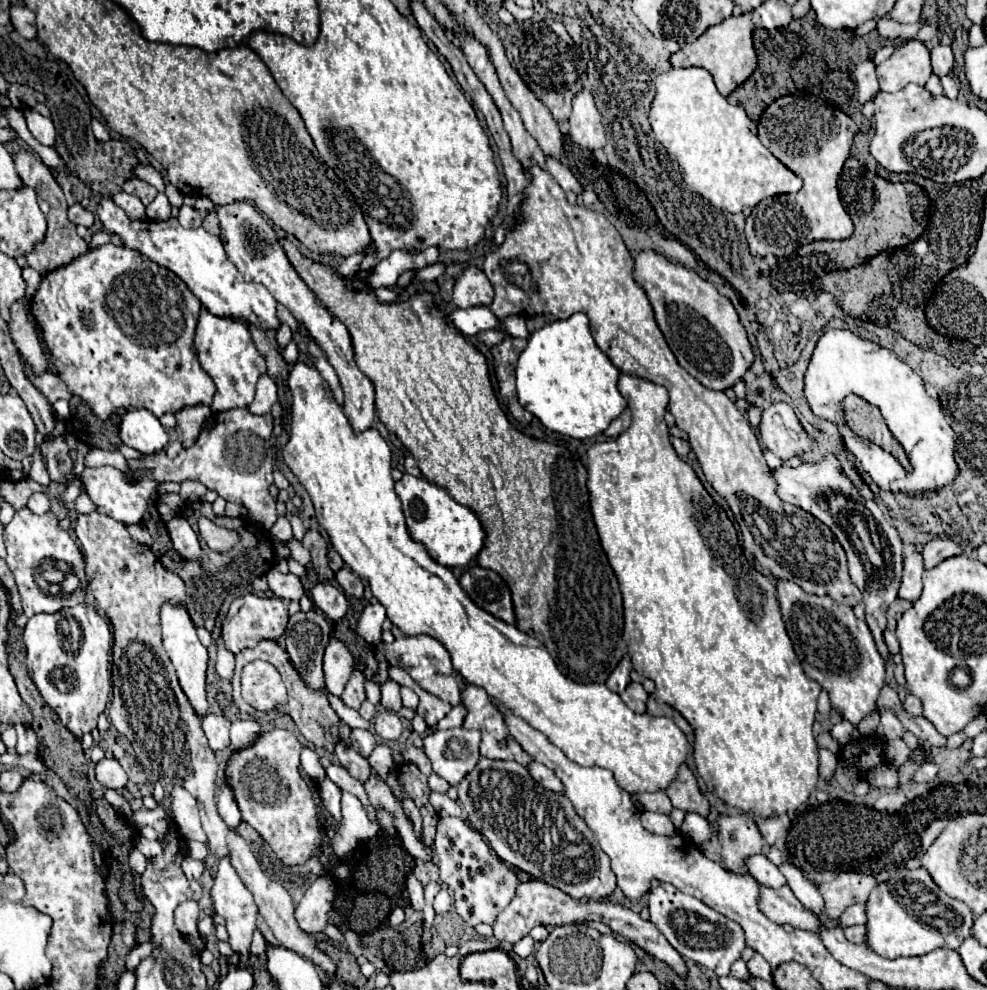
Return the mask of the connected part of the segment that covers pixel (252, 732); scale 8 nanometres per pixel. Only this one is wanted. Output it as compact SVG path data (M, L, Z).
M248 718L248 720L236 720L232 722L232 730L230 730L230 754L240 752L244 748L250 748L256 742L256 736L262 734L262 724L256 718Z

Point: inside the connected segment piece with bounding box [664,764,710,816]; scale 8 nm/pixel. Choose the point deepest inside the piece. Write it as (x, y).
(684, 793)

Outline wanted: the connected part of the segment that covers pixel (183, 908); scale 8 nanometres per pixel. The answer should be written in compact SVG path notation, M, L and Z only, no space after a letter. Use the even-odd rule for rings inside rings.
M188 900L188 902L180 904L176 910L176 928L184 936L198 938L198 914L200 914L200 908L196 902Z

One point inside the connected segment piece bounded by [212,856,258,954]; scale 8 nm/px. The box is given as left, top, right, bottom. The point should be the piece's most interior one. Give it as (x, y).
(231, 900)

